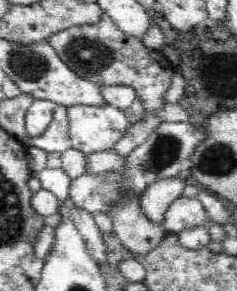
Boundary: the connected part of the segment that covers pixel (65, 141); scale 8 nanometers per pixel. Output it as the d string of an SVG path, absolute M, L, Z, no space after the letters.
M57 104L49 127L41 135L37 135L37 137L25 135L19 140L27 148L39 147L39 149L43 149L48 153L62 154L67 149L71 149L72 141L69 135L67 109L66 105Z

